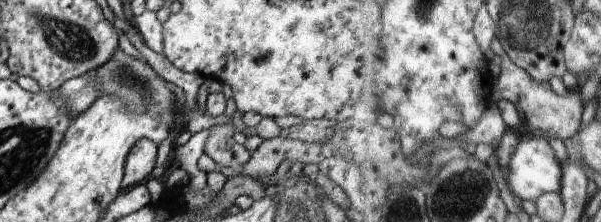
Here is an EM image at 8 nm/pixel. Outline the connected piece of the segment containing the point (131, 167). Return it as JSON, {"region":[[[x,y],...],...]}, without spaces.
{"region":[[[139,138],[129,150],[124,163],[124,176],[121,182],[123,192],[150,178],[155,167],[157,144],[147,138]]]}

